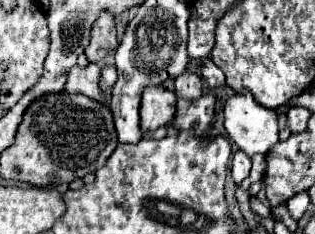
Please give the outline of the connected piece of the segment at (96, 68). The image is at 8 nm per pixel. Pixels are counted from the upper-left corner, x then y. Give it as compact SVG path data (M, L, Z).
M89 64L87 68L73 66L69 76L67 76L65 92L69 92L69 94L85 94L91 100L101 102L99 80L101 80L101 66L99 64Z

